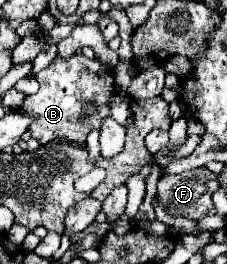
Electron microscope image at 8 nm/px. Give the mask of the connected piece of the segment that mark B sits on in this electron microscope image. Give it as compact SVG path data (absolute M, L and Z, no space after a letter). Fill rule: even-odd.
M75 54L67 60L55 58L35 78L41 88L35 96L27 96L21 106L21 112L33 118L33 124L29 128L33 138L39 140L39 144L47 144L51 140L69 140L73 144L79 144L81 148L85 147L87 134L93 128L99 130L103 118L111 116L111 96L117 94L111 68L105 68L99 60L89 60L83 54ZM87 102L93 102L99 108L99 114L81 122L79 114Z

